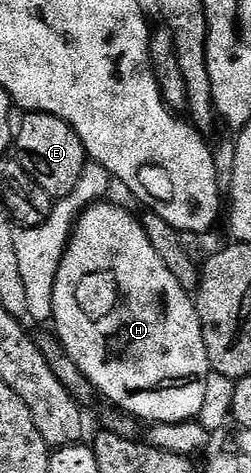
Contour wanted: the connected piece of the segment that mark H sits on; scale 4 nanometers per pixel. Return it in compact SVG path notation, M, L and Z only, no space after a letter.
M100 201L92 204L79 216L71 234L67 251L63 255L60 268L57 270L56 285L53 287L52 313L53 331L58 335L67 356L81 369L83 376L90 381L92 388L99 391L111 403L116 403L118 410L132 419L142 421L144 424L153 423L186 423L194 420L199 414L201 405L205 405L205 385L212 375L211 362L205 349L205 337L201 333L201 321L197 317L194 298L179 284L177 277L165 269L165 261L157 257L157 249L149 245L149 237L145 233L142 222L135 219L123 207L118 207L110 201Z

